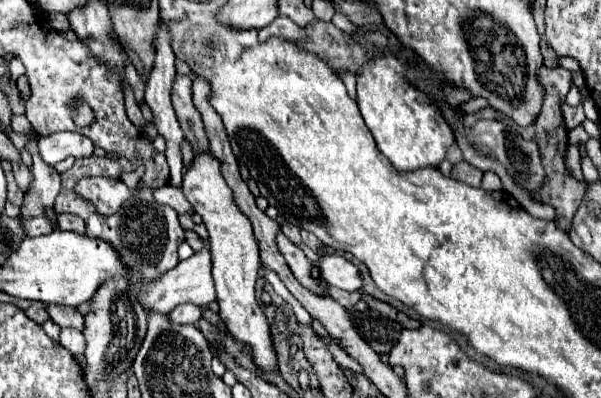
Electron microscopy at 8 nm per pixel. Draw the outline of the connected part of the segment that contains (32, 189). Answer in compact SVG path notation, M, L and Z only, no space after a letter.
M30 151L34 165L32 165L32 185L24 193L24 205L22 205L22 219L46 215L46 209L54 207L54 199L60 191L60 175L54 171L54 167L42 163L38 159L38 151Z

